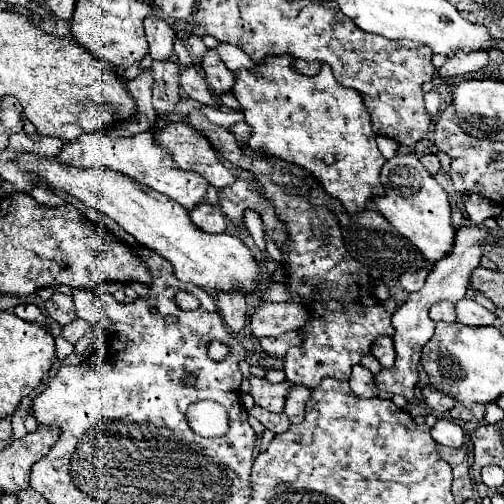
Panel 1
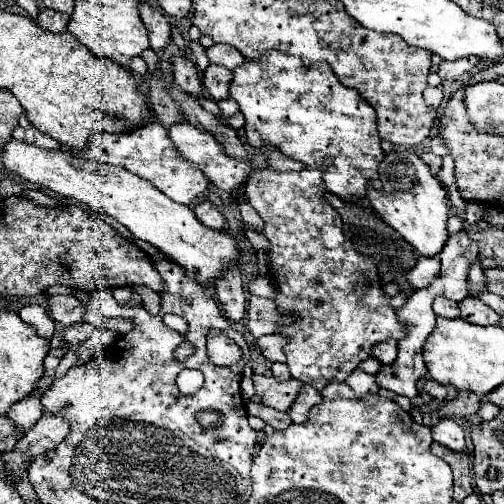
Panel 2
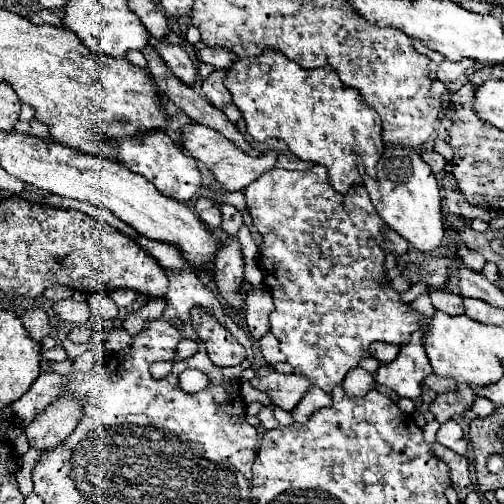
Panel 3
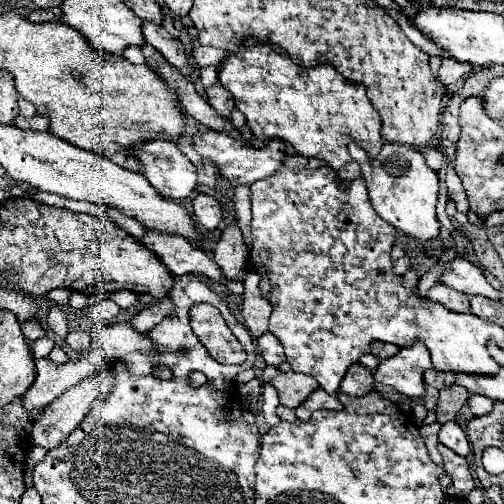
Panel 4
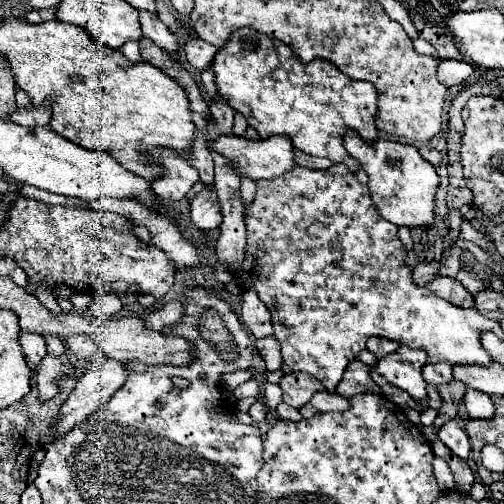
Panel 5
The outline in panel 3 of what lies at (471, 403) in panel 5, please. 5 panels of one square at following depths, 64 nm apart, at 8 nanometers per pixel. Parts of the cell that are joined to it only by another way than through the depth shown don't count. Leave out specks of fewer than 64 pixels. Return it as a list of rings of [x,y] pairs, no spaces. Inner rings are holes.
[[[476,398],[474,406],[472,406],[472,412],[474,412],[478,418],[486,418],[486,416],[490,416],[494,410],[496,410],[496,406],[494,406],[490,400],[484,400],[484,398]]]

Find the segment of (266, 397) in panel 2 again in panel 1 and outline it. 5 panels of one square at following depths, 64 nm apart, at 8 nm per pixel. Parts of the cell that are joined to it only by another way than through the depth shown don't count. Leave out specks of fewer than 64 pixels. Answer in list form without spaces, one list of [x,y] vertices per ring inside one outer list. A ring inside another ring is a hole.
[[[248,376],[250,382],[250,396],[258,406],[262,406],[268,412],[282,412],[284,408],[284,394],[288,394],[290,382],[280,382],[280,384],[270,384],[264,378]]]

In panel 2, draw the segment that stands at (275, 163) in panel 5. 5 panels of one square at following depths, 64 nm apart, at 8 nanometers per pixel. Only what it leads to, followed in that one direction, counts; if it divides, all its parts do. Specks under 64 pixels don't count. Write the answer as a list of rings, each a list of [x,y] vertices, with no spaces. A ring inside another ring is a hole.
[[[188,122],[170,126],[168,138],[172,140],[174,148],[180,152],[180,156],[182,156],[184,160],[192,162],[198,170],[202,170],[202,174],[204,174],[216,188],[220,188],[220,190],[224,190],[224,192],[232,192],[232,190],[240,188],[240,186],[250,178],[250,174],[254,172],[248,162],[242,162],[242,160],[236,160],[236,158],[226,156],[214,136],[210,136],[208,132],[196,128],[196,126],[188,124]]]

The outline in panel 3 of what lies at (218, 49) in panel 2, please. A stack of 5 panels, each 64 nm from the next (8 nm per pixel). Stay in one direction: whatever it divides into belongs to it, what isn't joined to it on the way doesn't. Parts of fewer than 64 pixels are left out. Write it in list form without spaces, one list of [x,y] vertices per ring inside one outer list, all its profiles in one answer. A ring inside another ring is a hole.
[[[214,46],[214,48],[204,48],[198,52],[198,58],[202,62],[208,62],[212,64],[214,68],[230,68],[238,58],[234,52],[226,50],[226,48],[220,48],[220,46]]]

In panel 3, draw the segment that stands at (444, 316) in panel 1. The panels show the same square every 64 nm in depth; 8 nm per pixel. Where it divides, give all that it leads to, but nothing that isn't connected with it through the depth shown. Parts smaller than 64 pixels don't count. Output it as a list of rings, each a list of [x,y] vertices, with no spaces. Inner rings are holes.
[[[436,290],[430,294],[432,298],[432,304],[436,310],[448,314],[448,316],[458,316],[464,312],[464,306],[462,306],[462,298],[456,296],[456,294],[450,294],[450,292],[444,292],[444,290]]]

